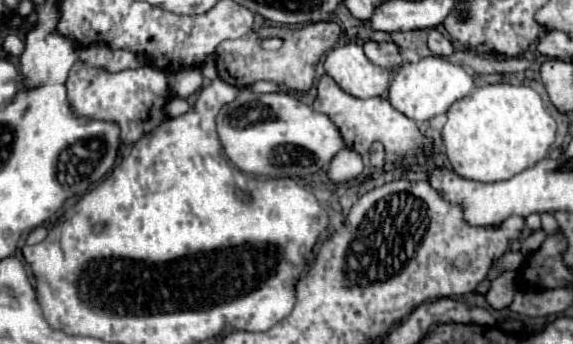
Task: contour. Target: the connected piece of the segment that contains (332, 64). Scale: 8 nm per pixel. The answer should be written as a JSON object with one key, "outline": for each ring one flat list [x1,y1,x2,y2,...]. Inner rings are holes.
{"outline":[[344,44,328,52,324,70,334,82,354,98,374,98,386,94,390,86,390,72,374,66,362,46]]}

